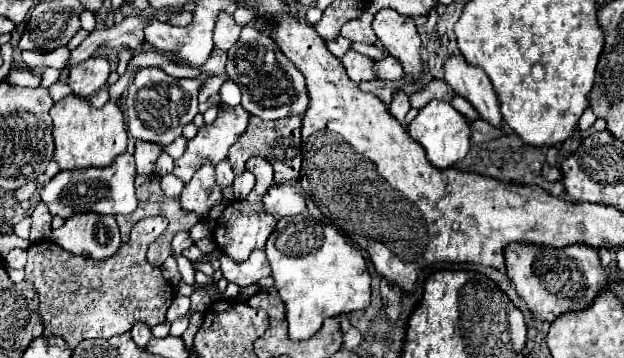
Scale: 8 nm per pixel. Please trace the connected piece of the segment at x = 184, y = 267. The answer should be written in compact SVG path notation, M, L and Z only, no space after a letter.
M171 250L171 255L176 259L178 270L181 274L181 279L186 284L194 284L195 283L195 269L193 263L191 263L186 257L182 254L175 255Z

